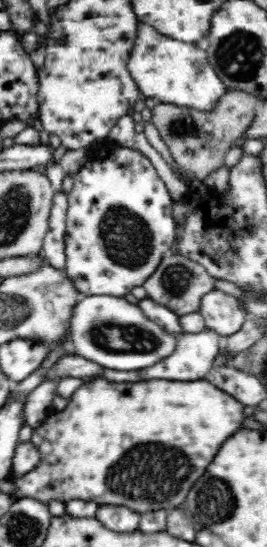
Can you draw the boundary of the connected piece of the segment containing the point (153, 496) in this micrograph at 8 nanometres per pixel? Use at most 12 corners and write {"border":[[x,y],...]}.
{"border":[[208,381],[76,387],[16,498],[176,507],[248,407]]}

